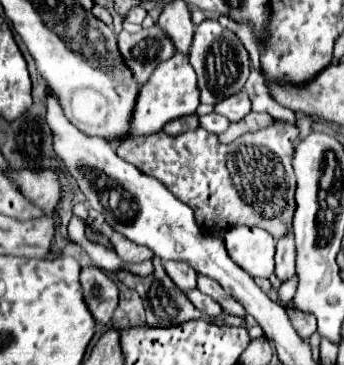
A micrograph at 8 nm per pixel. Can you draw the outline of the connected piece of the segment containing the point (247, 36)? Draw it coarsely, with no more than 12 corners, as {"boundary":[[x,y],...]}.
{"boundary":[[219,16],[221,26],[233,30],[245,44],[251,62],[259,64],[259,50],[251,24]]}

